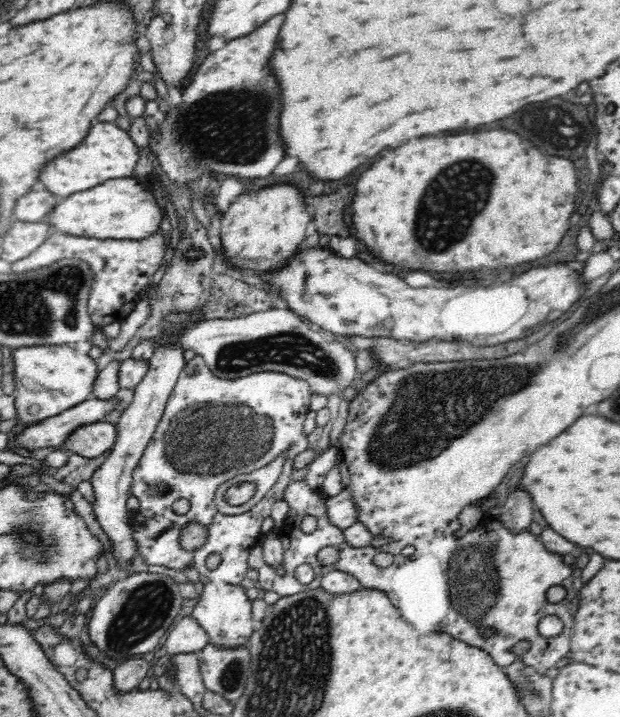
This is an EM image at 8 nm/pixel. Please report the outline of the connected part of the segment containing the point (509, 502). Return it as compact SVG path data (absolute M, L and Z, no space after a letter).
M512 492L501 507L500 523L510 532L522 532L532 524L532 498L524 492Z

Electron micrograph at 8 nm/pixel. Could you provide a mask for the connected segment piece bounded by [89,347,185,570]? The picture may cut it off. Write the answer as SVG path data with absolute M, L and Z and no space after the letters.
M156 349L149 360L145 378L135 386L133 399L123 411L114 426L116 440L111 446L106 460L93 472L89 478L92 483L96 500L93 512L102 530L107 535L110 551L120 569L127 569L134 558L139 555L138 545L133 537L131 519L128 518L128 499L130 498L132 474L138 466L138 460L152 438L155 428L162 418L166 402L174 390L174 386L184 368L182 349Z

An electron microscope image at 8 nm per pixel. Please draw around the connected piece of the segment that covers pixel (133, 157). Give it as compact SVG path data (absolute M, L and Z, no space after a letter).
M100 122L90 128L80 146L74 146L70 152L64 152L46 164L46 168L42 168L42 176L38 174L37 180L53 195L66 197L80 190L90 190L106 180L133 176L138 160L138 146L129 134L113 123Z

